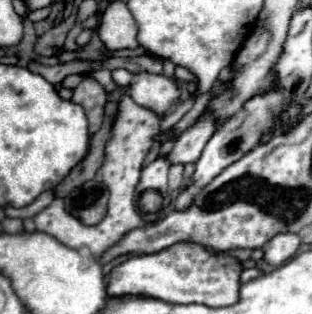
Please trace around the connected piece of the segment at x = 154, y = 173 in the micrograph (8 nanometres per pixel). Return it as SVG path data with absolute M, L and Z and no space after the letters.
M164 157L154 159L154 163L148 163L140 173L140 181L138 181L136 191L134 191L136 197L146 189L156 189L168 199L168 179L166 179L168 167L170 167L170 163Z

